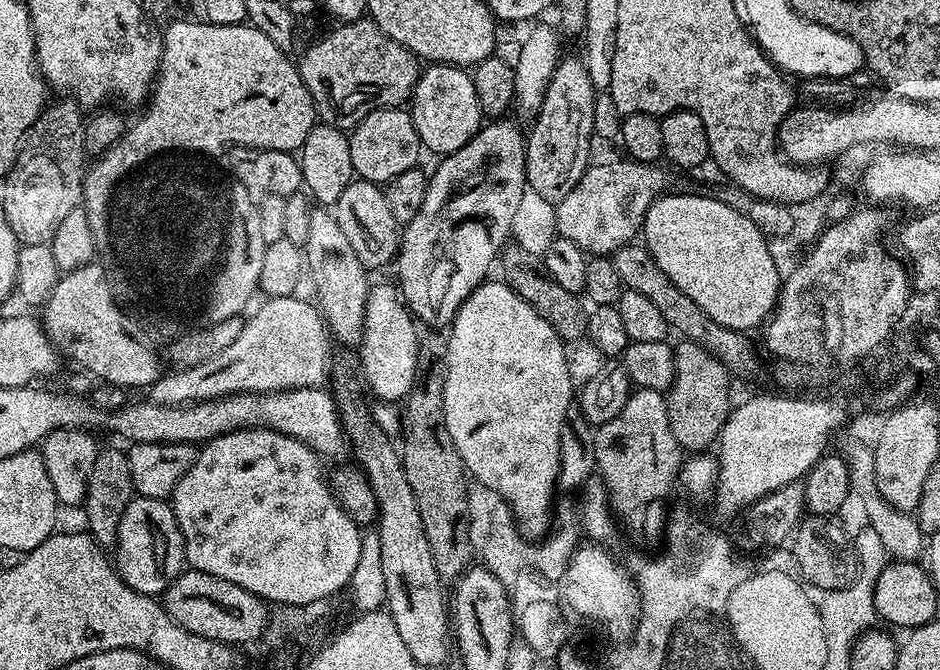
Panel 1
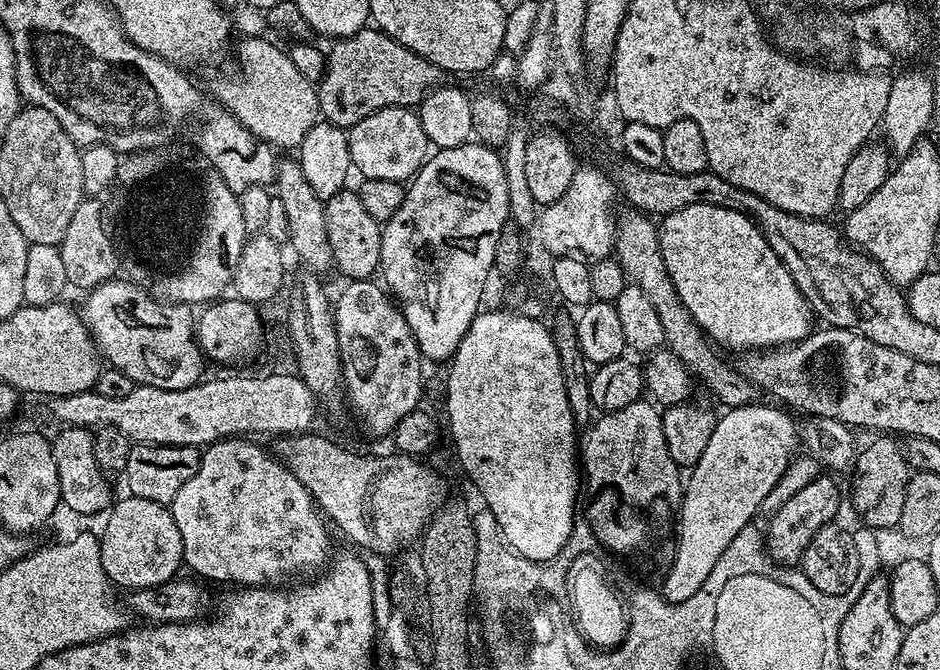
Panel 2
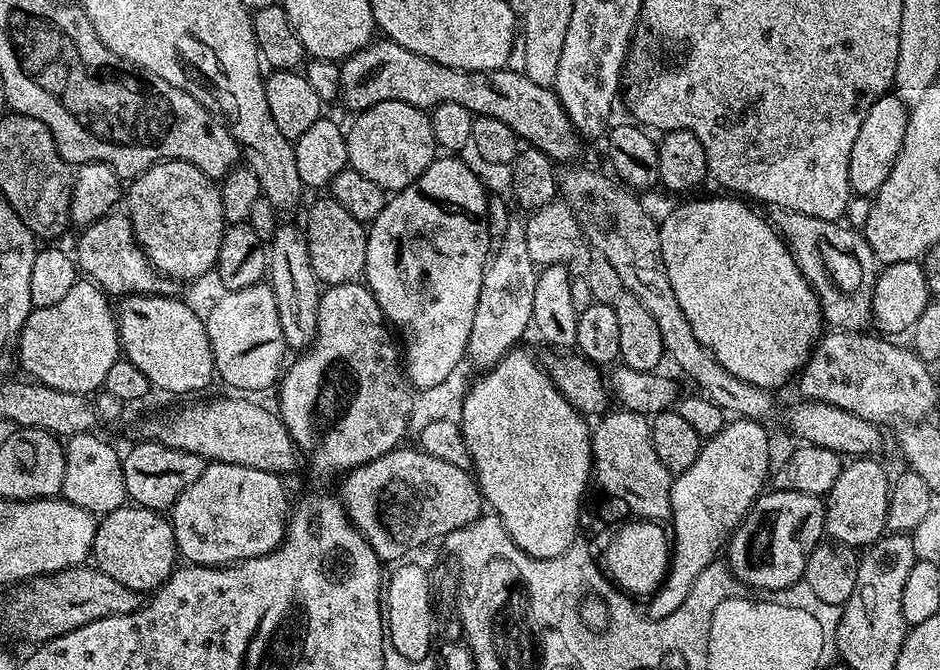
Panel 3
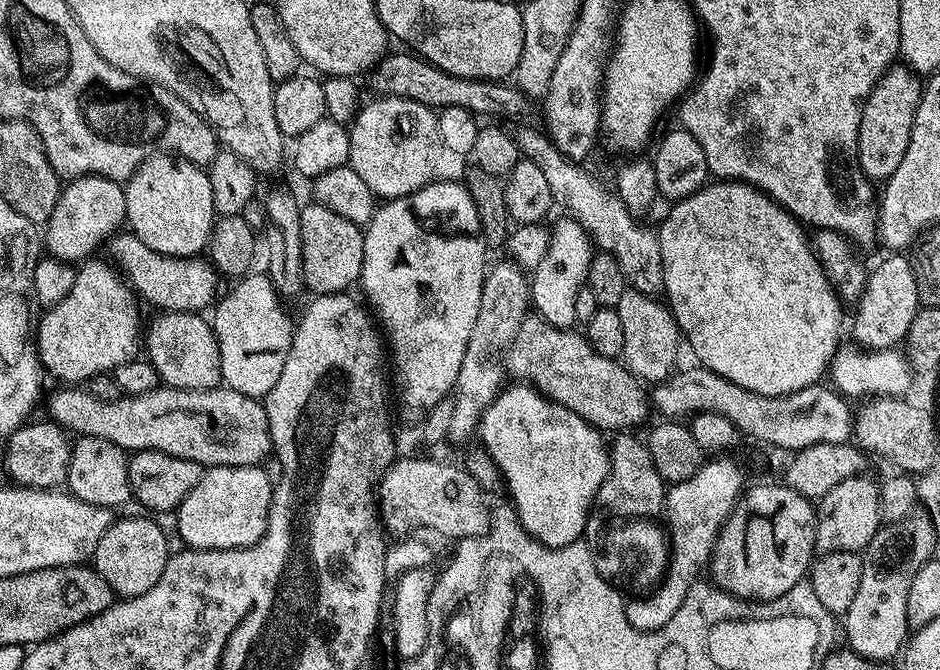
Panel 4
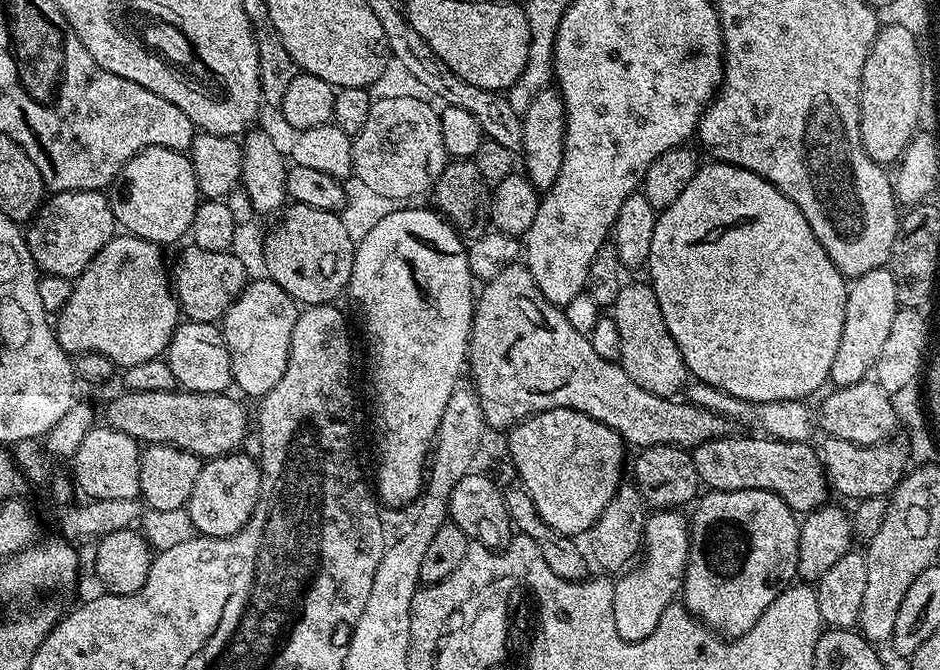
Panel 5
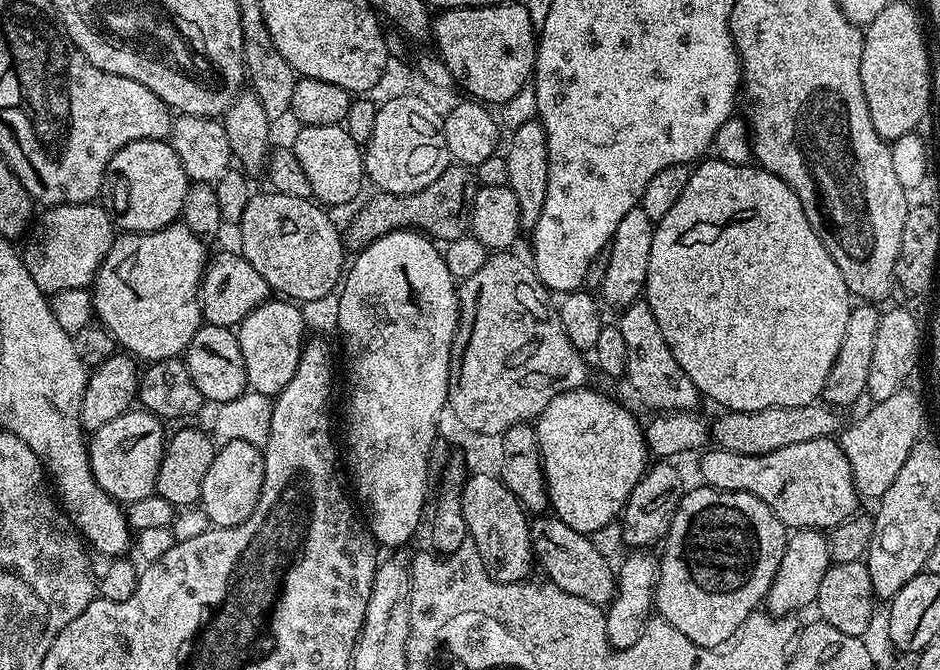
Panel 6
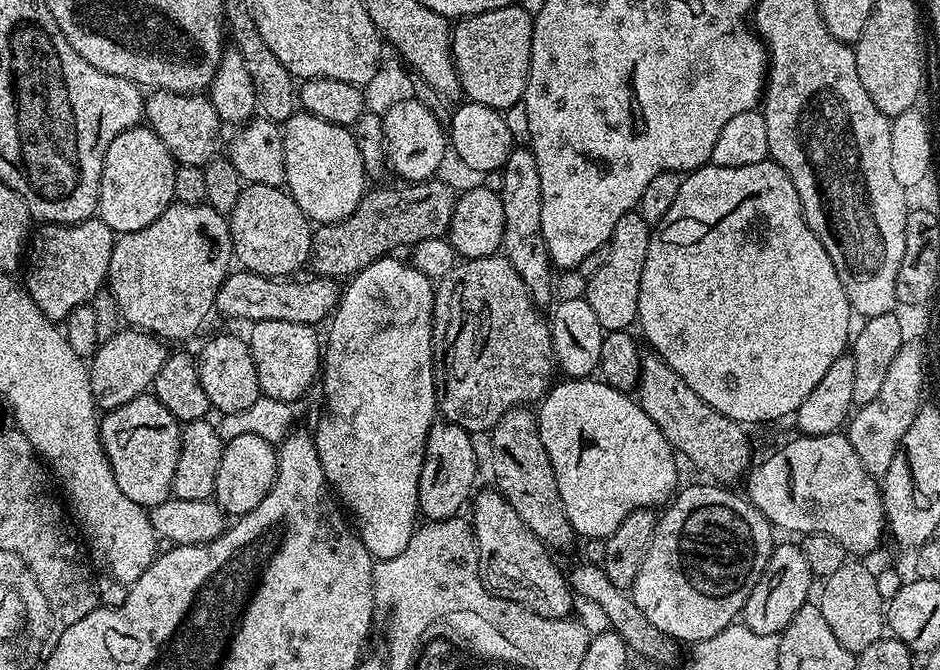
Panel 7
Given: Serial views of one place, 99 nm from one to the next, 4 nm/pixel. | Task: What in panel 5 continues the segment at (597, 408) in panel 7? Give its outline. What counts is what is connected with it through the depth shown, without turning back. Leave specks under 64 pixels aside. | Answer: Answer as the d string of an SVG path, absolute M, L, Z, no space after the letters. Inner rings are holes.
M569 408L540 412L529 420L523 420L506 436L506 452L512 455L515 475L530 494L542 522L546 522L546 526L555 532L573 538L580 538L583 532L584 535L591 533L594 522L602 510L606 510L610 498L614 498L616 489L622 483L620 467L624 464L624 451L624 441L614 430L610 430L610 426L602 426L602 422Z

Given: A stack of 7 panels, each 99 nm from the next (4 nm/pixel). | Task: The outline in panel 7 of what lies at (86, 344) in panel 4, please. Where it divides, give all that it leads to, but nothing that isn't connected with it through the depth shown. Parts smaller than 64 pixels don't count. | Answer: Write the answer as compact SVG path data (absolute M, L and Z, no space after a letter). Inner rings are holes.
M174 202L161 216L154 218L150 226L117 235L116 245L110 254L106 288L112 292L125 325L150 332L165 342L188 340L203 326L204 319L213 315L216 295L224 279L230 275L231 264L234 264L234 253L226 216L207 202Z

